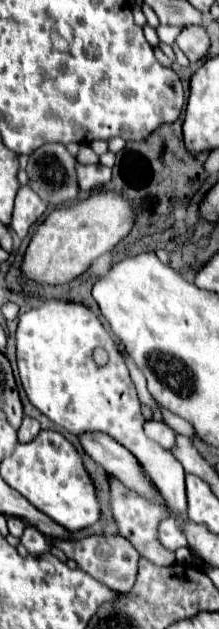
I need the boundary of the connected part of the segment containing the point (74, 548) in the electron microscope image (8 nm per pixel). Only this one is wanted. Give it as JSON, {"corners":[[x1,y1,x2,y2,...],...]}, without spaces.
{"corners":[[92,534,84,536,80,540,56,540,54,546,62,548,68,558,78,562,78,568,88,572,92,578,100,580,114,592,128,592,134,586,136,572,138,572,138,552,136,548,122,536,102,536,102,534]]}

